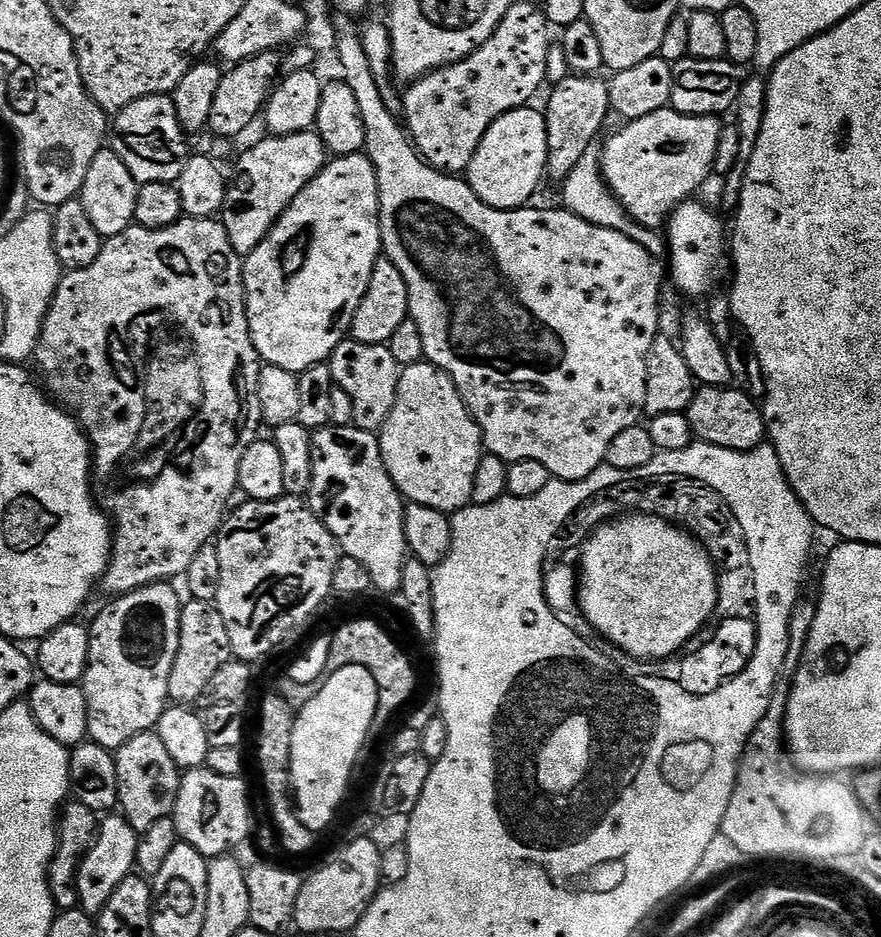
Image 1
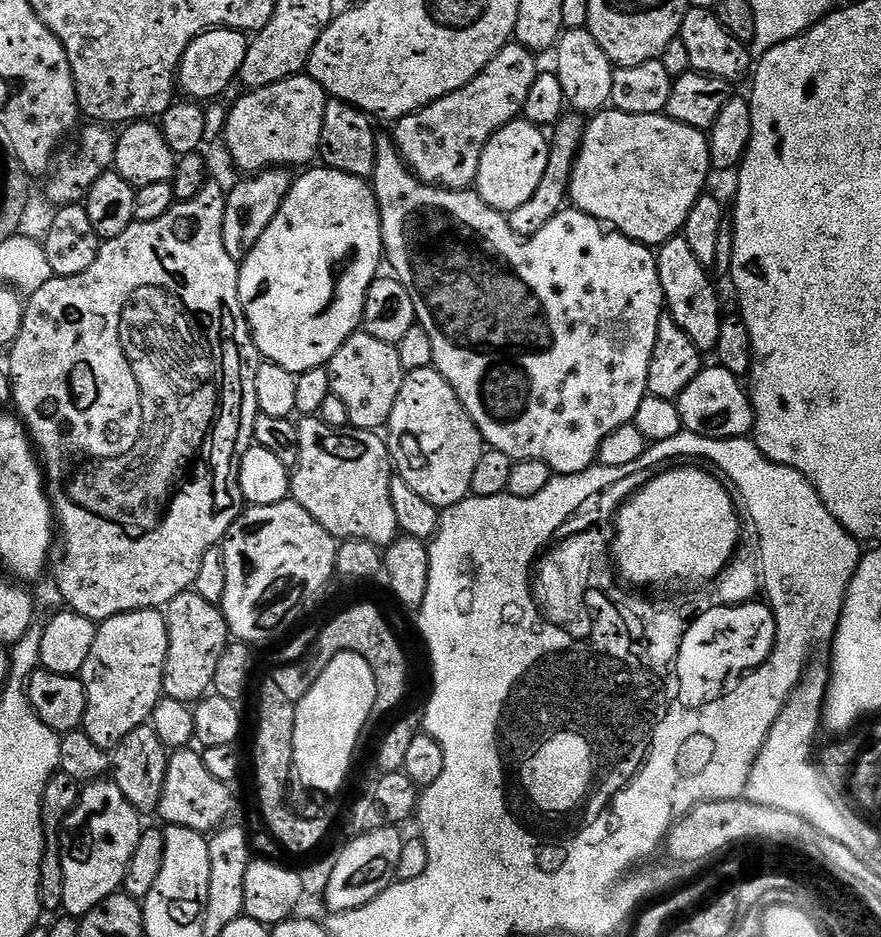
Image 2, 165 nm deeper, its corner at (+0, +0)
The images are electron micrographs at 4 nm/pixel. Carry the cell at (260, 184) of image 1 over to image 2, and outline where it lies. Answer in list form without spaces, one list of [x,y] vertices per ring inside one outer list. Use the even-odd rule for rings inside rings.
[[[266,168],[263,172],[249,175],[236,184],[232,192],[227,193],[224,201],[224,233],[222,242],[226,242],[226,254],[238,262],[243,262],[254,250],[258,238],[270,226],[274,214],[292,189],[293,177],[282,168]]]

